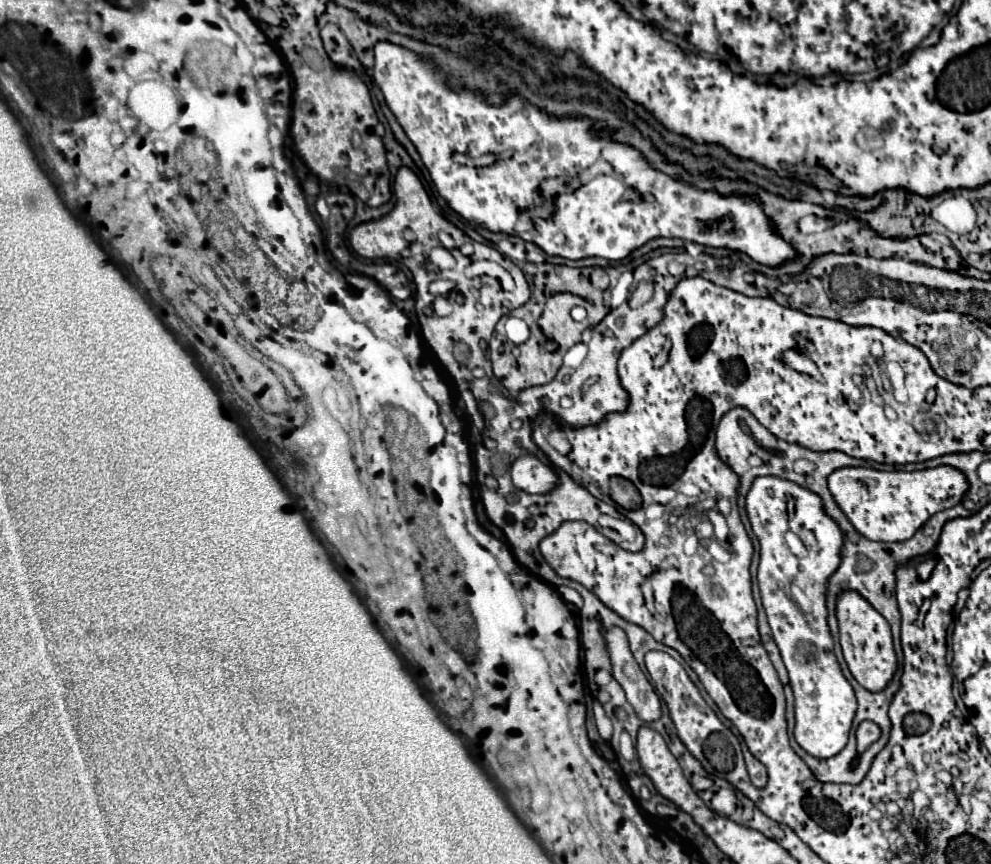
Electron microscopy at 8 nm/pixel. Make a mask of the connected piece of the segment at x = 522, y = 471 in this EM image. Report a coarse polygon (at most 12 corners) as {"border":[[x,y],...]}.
{"border":[[531,455],[511,467],[513,485],[547,493],[557,483],[553,469]]}

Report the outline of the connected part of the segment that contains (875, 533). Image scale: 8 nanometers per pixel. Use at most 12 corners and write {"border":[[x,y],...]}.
{"border":[[841,467],[827,487],[871,541],[907,541],[957,505],[955,467]]}

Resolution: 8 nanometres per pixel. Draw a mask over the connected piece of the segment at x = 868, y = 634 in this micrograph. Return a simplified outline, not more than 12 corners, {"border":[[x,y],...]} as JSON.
{"border":[[857,591],[837,595],[843,657],[857,683],[885,689],[891,629]]}

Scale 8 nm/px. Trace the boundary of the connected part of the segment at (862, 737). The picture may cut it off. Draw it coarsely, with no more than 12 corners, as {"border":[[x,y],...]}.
{"border":[[864,721],[856,732],[859,755],[879,739],[875,723]]}

